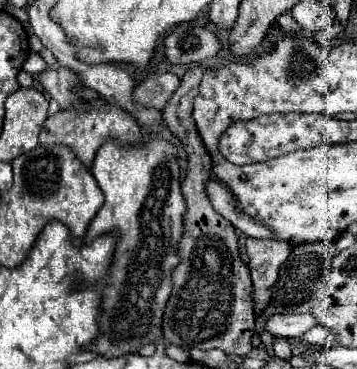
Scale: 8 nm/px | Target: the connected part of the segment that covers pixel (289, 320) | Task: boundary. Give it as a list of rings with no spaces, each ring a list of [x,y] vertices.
[[[312,313],[304,315],[274,315],[266,321],[264,329],[274,337],[298,337],[314,327],[318,321]]]

